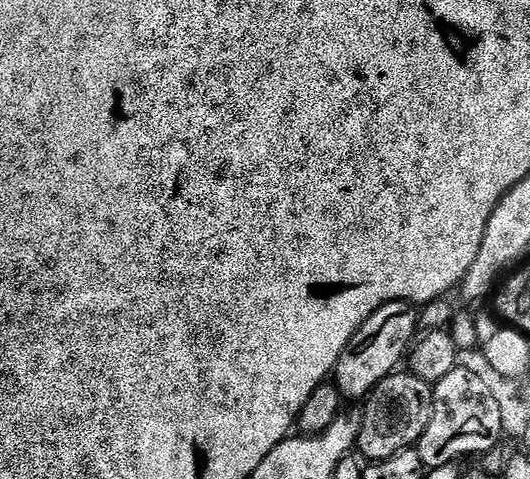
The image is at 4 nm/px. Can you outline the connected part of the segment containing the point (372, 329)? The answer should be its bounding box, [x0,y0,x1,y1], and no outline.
[335,302,419,401]

